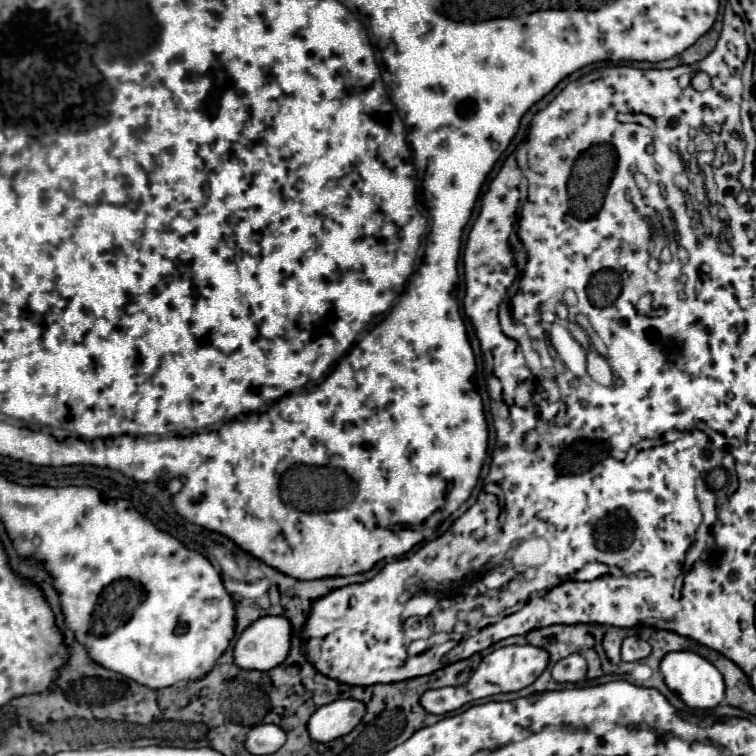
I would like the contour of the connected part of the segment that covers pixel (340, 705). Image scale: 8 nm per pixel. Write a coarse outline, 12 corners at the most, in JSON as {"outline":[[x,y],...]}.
{"outline":[[337,699],[309,719],[313,741],[327,743],[351,733],[365,703]]}

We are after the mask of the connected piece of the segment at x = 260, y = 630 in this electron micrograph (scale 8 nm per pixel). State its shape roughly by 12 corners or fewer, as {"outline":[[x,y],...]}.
{"outline":[[261,617],[235,643],[241,669],[269,671],[291,651],[291,623]]}

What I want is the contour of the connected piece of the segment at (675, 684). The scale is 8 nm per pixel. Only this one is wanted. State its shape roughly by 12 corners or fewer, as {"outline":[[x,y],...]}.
{"outline":[[693,651],[667,653],[659,669],[685,705],[713,709],[723,675]]}

